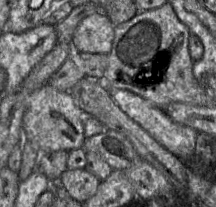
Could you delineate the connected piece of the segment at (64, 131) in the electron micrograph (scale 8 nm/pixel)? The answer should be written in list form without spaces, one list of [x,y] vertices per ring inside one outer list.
[[[46,83],[33,91],[27,98],[23,116],[22,140],[29,141],[40,152],[81,149],[85,143],[84,113],[77,107],[70,92],[59,91]]]

